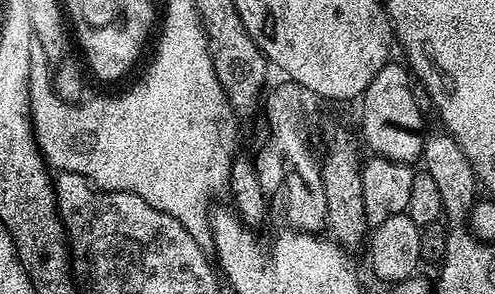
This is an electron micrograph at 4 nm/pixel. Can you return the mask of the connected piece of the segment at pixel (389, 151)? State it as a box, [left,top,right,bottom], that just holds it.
[361,62,425,164]

